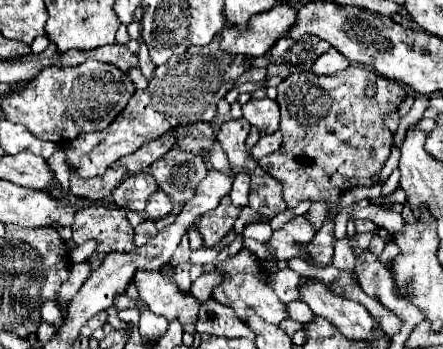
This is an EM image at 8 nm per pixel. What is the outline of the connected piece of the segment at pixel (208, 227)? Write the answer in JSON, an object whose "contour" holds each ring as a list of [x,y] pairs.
{"contour":[[[227,195],[221,199],[221,203],[213,211],[203,213],[197,221],[197,229],[203,237],[203,245],[205,247],[219,245],[221,239],[233,231],[233,225],[237,221],[239,213],[241,213],[241,209],[237,209]]]}

